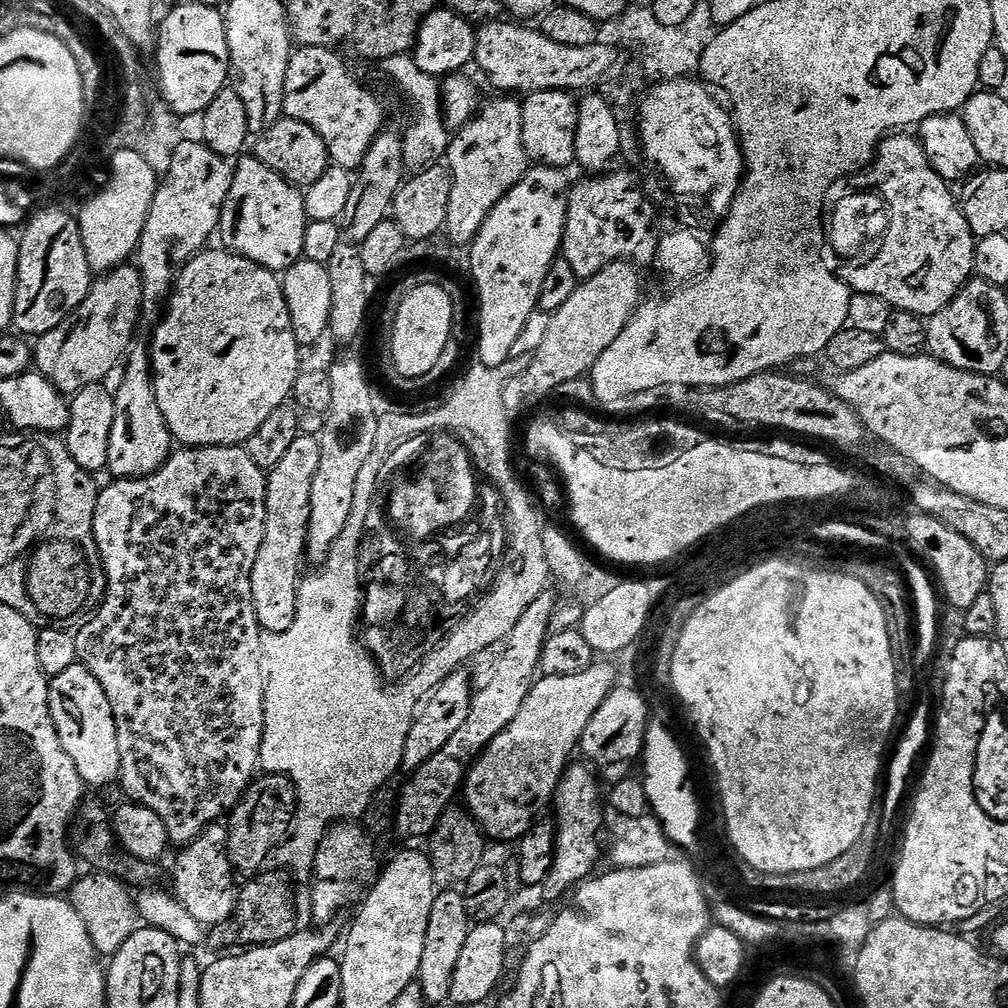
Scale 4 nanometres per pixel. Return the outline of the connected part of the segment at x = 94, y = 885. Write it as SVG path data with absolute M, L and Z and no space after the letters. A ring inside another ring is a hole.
M98 871L86 872L77 879L68 892L72 909L83 919L97 955L110 958L125 944L139 925L140 919L131 889L117 878Z

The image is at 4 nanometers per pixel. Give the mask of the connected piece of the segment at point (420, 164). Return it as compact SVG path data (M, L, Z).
M398 54L394 58L386 58L382 61L382 68L396 79L397 86L404 91L409 102L416 104L416 117L413 118L408 132L403 133L405 169L415 174L424 171L425 168L439 165L447 157L453 137L444 121L444 112L441 108L441 81L426 74L412 54Z

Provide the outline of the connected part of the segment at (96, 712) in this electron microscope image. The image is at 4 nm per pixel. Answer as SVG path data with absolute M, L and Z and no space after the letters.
M78 662L70 666L70 670L62 670L62 674L51 677L48 701L62 750L70 754L70 762L74 762L85 785L92 787L93 784L96 788L112 783L115 785L120 779L122 766L122 758L118 754L118 730L110 698L106 698L106 690L102 690L98 678L90 674L85 664Z

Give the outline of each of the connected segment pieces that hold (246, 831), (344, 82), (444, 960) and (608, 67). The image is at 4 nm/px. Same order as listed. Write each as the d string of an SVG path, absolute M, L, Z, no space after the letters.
M264 774L248 785L236 807L232 809L226 824L228 857L232 875L237 881L250 881L265 871L267 864L264 863L268 856L270 860L276 849L288 839L290 825L296 818L296 806L296 787L286 775Z
M297 47L286 70L284 116L306 122L326 142L331 163L338 168L359 169L374 138L385 127L384 104L348 73L331 48Z
M437 891L434 906L430 910L430 922L426 922L426 946L422 946L418 977L425 1001L429 1005L440 1004L451 997L450 982L454 982L454 969L458 967L458 958L466 946L466 938L473 926L474 921L466 910L463 891Z
M507 19L490 20L476 28L475 67L480 67L488 75L489 82L494 87L501 88L501 93L527 94L538 90L562 90L580 94L585 90L595 89L592 88L595 84L603 85L617 67L616 48L600 43L590 46L562 46L562 42L546 38L539 27L523 28L520 25L523 23Z

